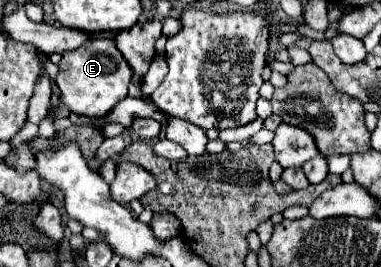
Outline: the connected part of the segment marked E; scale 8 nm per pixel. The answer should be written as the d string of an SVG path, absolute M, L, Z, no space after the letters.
M96 38L74 52L64 52L58 68L60 72L58 72L56 84L62 92L60 98L74 114L106 116L128 94L132 70L122 58L120 50L116 50L116 44L112 38Z

